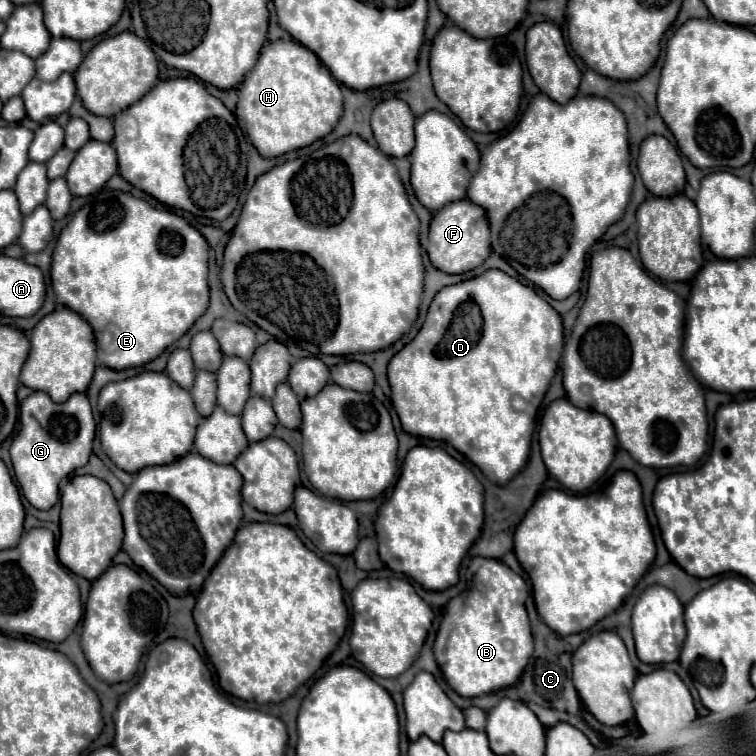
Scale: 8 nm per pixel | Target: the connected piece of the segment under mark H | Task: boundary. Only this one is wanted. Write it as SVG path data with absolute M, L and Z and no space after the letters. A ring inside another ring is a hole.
M272 41L266 43L260 51L256 67L244 77L238 87L239 100L236 111L237 118L244 119L246 131L252 145L258 149L262 157L280 157L288 151L306 147L322 137L326 137L338 123L342 115L342 91L330 71L320 63L320 59L304 45L296 41Z

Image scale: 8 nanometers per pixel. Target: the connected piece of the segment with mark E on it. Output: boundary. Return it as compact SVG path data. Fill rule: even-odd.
M102 189L62 229L52 255L52 289L58 303L84 317L96 335L98 361L122 371L142 367L178 341L210 303L208 291L208 243L186 219L160 211L144 199L124 191Z

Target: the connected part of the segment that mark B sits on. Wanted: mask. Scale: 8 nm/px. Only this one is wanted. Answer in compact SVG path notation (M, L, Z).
M474 557L470 563L476 569L470 591L446 605L434 655L446 683L462 697L478 697L514 685L532 655L532 633L524 607L526 581L498 559Z

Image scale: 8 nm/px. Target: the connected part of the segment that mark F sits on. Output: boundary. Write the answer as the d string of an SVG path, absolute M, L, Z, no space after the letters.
M468 199L444 205L444 209L440 209L430 223L428 239L428 257L432 265L444 273L472 271L482 265L490 255L490 229L486 213L482 207L474 205Z

